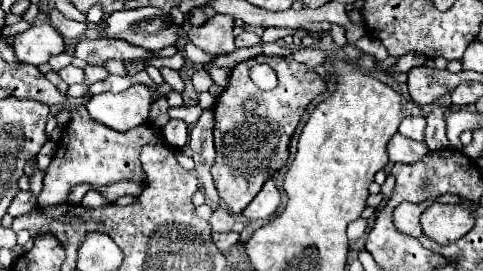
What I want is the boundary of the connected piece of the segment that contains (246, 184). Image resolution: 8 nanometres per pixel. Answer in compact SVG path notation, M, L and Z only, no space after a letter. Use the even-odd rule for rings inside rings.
M255 56L251 60L239 62L231 70L231 78L227 88L221 92L215 104L215 150L217 158L211 166L215 188L221 200L227 204L231 212L243 212L245 206L257 196L261 184L275 176L287 164L289 158L289 138L293 136L297 124L301 122L307 104L321 96L327 90L327 82L305 64L299 64L291 58L281 56ZM267 62L279 78L277 88L263 92L259 90L251 78L249 68L255 64ZM253 98L257 106L253 110L243 110L243 102Z

